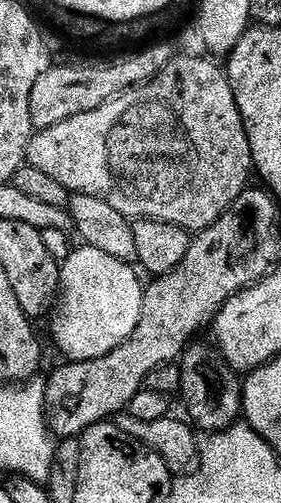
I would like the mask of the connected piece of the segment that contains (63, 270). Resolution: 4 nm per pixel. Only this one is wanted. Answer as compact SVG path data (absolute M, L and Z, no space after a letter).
M81 249L59 264L57 271L55 288L46 297L48 335L57 349L76 359L91 351L111 353L121 347L134 333L146 298L135 270L127 262Z

